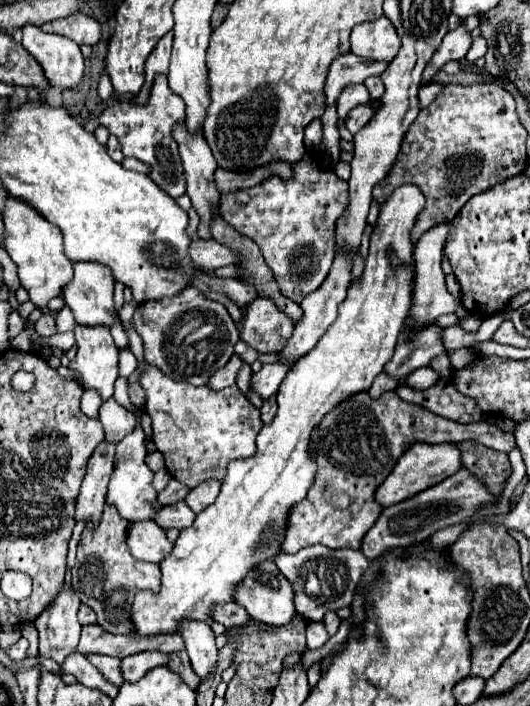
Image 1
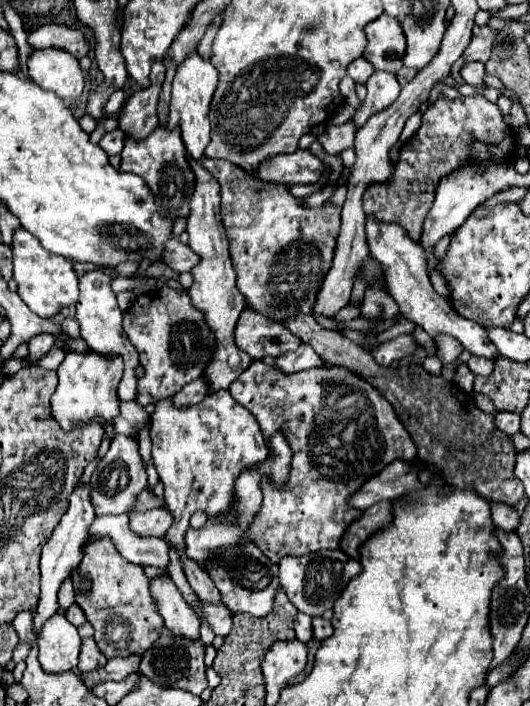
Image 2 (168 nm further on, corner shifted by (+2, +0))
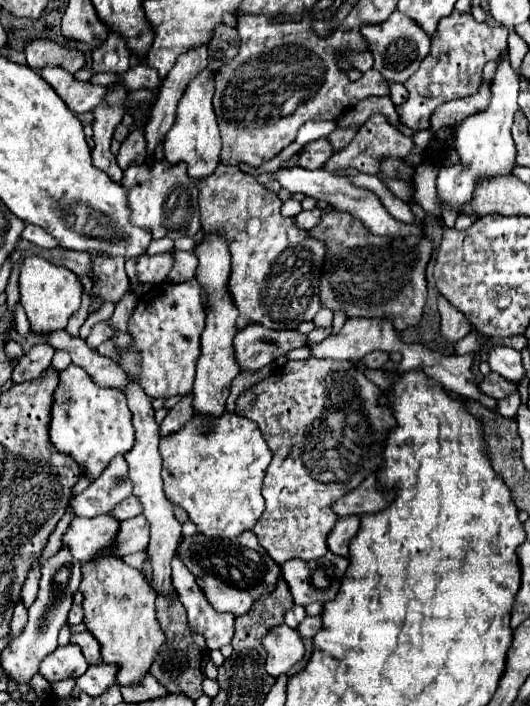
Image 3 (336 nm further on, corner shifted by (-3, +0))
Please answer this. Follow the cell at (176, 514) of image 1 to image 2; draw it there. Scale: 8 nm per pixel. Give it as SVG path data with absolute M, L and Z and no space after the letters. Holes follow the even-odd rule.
M153 508L147 512L129 514L131 528L139 536L159 536L163 538L167 530L173 526L173 514L167 508Z

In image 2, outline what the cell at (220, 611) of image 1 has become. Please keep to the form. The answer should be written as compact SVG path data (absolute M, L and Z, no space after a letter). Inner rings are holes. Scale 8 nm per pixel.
M229 390L211 392L203 402L195 406L175 406L173 398L163 398L155 402L155 412L151 414L151 442L153 442L153 464L161 482L165 484L165 502L175 516L175 524L167 532L165 540L179 548L183 560L183 570L193 592L203 602L221 602L221 594L211 582L209 574L203 572L185 554L185 532L189 528L189 516L197 508L205 510L209 516L219 514L231 506L233 482L237 474L253 464L267 458L267 446L259 424L253 414L231 398ZM215 498L215 510L211 510L211 500Z

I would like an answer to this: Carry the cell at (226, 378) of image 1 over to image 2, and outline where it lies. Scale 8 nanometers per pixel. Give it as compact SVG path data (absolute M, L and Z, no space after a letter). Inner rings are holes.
M203 376L183 386L183 390L179 390L179 394L175 394L173 398L175 398L175 406L191 406L191 404L199 404L207 394L209 394L209 380Z

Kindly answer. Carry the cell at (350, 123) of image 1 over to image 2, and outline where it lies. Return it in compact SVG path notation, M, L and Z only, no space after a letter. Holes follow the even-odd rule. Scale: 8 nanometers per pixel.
M349 120L341 126L329 126L321 136L317 136L317 140L321 142L327 154L339 154L345 148L353 146L355 134L357 134L357 126L353 120Z

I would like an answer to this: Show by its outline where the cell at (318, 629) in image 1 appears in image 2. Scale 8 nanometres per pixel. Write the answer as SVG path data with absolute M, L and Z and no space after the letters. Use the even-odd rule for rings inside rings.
M299 614L297 620L295 620L295 634L297 634L297 640L301 642L309 642L313 640L313 630L311 630L311 616L307 614Z

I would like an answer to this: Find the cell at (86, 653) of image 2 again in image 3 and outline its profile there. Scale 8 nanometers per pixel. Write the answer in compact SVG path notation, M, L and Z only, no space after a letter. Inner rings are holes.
M80 632L80 634L72 634L70 638L72 644L78 644L82 648L84 658L88 660L88 664L100 664L100 644L96 642L96 638L92 638L92 634L88 632Z

